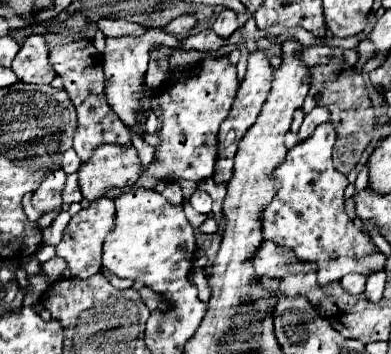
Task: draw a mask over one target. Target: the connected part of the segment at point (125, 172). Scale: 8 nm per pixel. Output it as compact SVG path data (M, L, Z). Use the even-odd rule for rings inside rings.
M104 145L104 149L96 149L96 157L92 157L92 161L82 163L82 167L78 169L78 181L82 187L84 199L96 201L96 199L102 199L104 193L108 193L110 189L124 189L124 187L134 185L140 173L142 173L140 159L134 147L116 149L116 145Z

